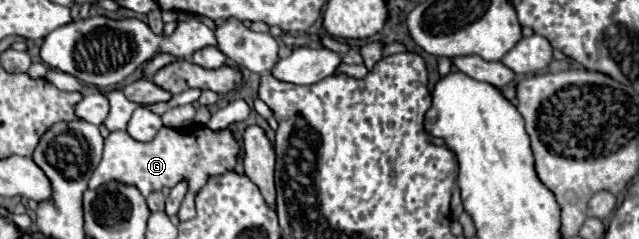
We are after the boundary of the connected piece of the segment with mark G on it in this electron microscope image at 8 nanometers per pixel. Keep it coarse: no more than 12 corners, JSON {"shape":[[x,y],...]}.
{"shape":[[163,126],[149,142],[109,132],[89,188],[143,196],[187,180],[179,220],[209,178],[235,168],[229,128]]}

